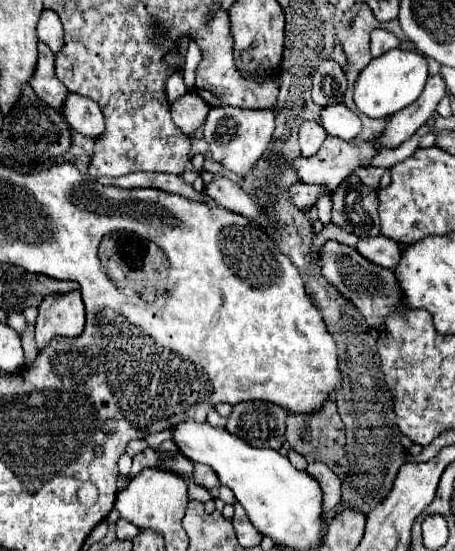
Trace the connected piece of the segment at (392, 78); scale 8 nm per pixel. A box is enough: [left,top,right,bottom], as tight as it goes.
[354,48,428,118]

